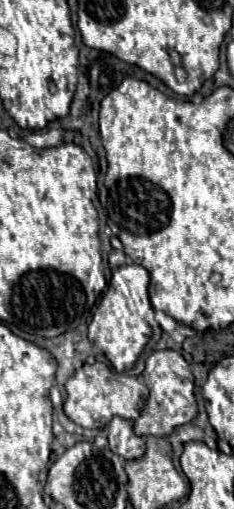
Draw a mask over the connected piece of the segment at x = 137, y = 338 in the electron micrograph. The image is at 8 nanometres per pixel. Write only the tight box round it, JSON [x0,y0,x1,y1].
[89,250,159,371]

